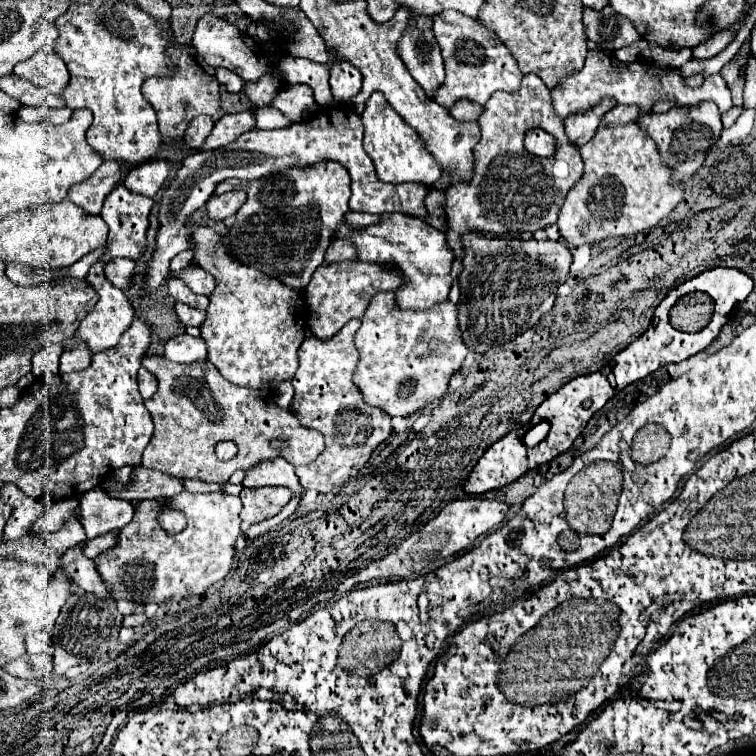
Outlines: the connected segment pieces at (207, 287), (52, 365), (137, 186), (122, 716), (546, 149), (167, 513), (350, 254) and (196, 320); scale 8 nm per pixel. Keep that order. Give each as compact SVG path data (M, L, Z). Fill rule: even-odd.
M197 267L197 269L183 269L183 271L177 271L175 277L183 279L187 283L187 287L191 291L195 291L197 295L211 295L213 289L215 289L215 279L211 273L207 273L205 269Z
M47 345L33 355L33 373L37 377L57 373L59 371L59 357L63 353L61 345Z
M151 161L145 165L137 165L127 173L127 177L123 179L123 185L131 193L153 197L161 189L163 181L167 179L169 169L171 169L169 161Z
M120 711L115 715L115 717L112 719L111 723L109 724L109 727L107 727L105 731L105 735L103 736L103 739L99 745L101 747L101 752L99 751L99 754L101 755L102 752L105 752L109 749L111 743L114 740L115 735L117 734L119 728L122 724L126 724L128 719L128 711Z
M531 129L525 137L525 149L537 157L551 157L557 149L555 137L545 133L543 129Z
M155 497L155 501L159 503L159 509L161 509L159 525L165 527L165 531L171 533L171 535L183 531L183 527L185 527L185 515L181 511L175 511L175 509L169 507L169 497Z
M335 239L331 243L331 247L325 251L325 265L337 263L337 261L357 261L355 255L355 247L351 247L351 243L347 243L345 239Z
M175 301L175 313L177 313L179 321L181 321L185 327L187 327L187 325L199 327L199 325L205 321L205 311L191 309L191 307L187 307L185 303L177 303L177 301Z

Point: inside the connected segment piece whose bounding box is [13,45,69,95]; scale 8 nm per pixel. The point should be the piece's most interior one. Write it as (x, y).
(46, 68)

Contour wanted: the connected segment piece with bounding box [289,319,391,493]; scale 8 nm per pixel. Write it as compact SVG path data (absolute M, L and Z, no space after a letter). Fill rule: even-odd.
M353 319L331 339L321 341L311 337L305 339L298 350L299 369L291 381L295 395L289 411L301 425L317 429L325 437L325 451L313 463L295 467L295 475L303 489L315 489L319 493L333 491L337 485L355 477L371 453L391 435L391 417L385 411L367 405L361 391L353 385L353 371L359 361L353 337L359 325L361 321Z

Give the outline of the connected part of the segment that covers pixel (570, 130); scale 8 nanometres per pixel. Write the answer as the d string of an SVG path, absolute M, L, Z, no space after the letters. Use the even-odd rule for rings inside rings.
M613 98L603 99L603 103L597 103L595 107L591 107L591 111L583 111L583 115L571 115L571 119L567 119L565 123L565 131L569 135L569 139L581 147L585 145L597 131L603 115L617 105Z

